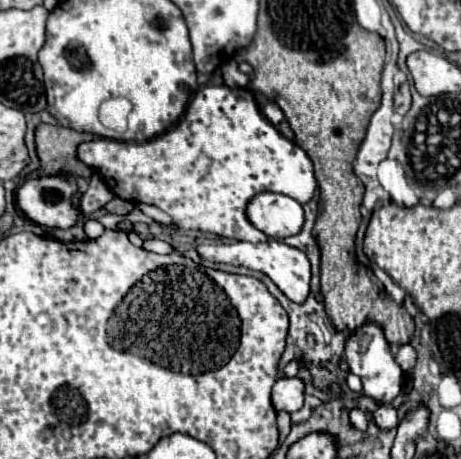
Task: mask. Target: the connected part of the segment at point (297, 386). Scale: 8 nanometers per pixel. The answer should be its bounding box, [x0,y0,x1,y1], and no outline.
[273,378,305,412]

